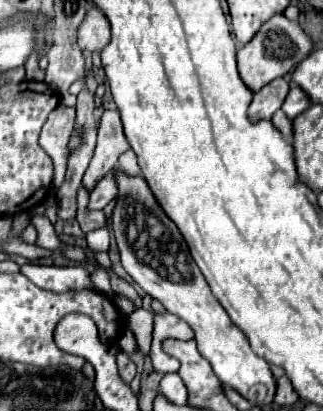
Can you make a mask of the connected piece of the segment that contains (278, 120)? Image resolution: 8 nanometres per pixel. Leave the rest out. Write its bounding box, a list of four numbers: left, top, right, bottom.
[271,111,293,143]

